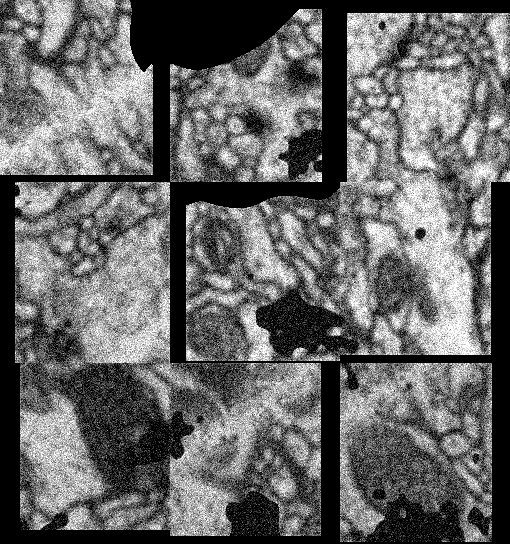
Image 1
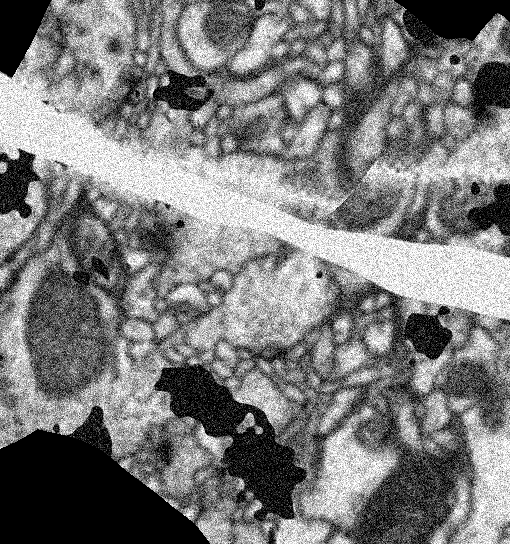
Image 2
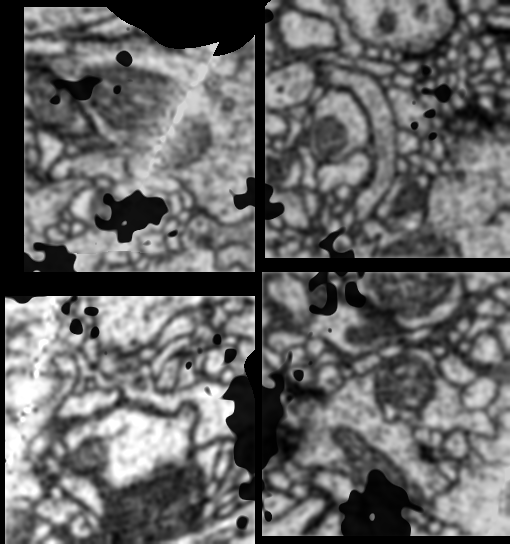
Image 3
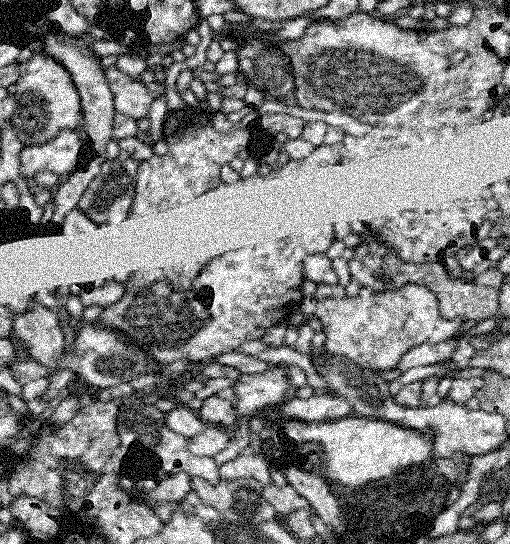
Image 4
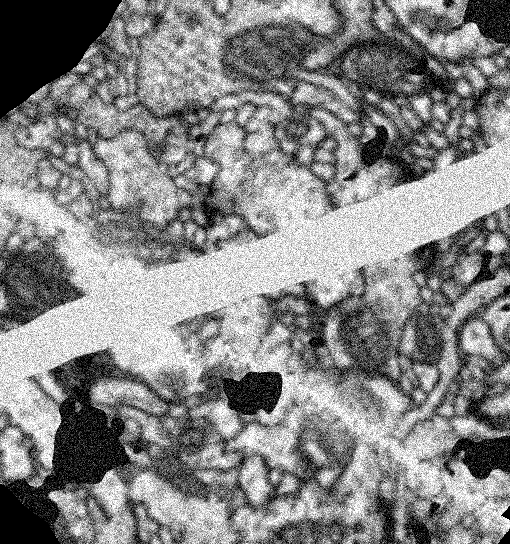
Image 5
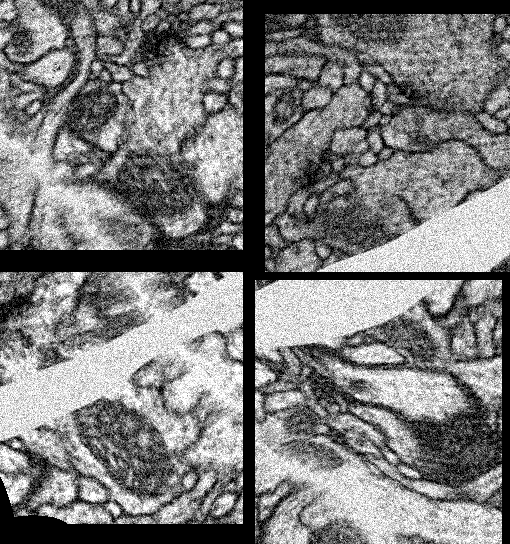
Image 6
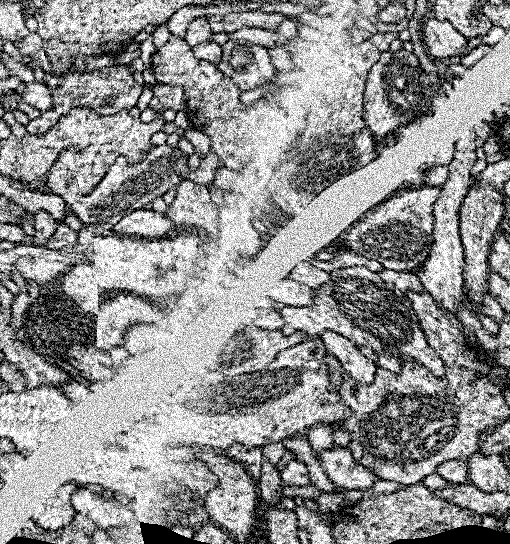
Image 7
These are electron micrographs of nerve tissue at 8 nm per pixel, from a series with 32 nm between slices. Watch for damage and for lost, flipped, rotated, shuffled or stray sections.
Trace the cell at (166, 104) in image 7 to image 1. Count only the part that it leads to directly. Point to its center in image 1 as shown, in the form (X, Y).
(365, 85)

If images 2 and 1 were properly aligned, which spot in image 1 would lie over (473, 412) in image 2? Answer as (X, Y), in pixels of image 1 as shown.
(413, 317)

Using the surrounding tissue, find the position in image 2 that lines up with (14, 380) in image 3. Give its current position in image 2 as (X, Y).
(373, 331)

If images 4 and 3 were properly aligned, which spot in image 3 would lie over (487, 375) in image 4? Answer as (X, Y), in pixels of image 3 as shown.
(240, 343)

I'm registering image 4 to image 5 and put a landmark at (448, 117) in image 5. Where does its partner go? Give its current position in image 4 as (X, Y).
(207, 51)

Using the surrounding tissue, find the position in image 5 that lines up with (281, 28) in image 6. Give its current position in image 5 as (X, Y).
(356, 83)

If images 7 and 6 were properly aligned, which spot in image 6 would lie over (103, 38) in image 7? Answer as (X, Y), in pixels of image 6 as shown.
(426, 79)

